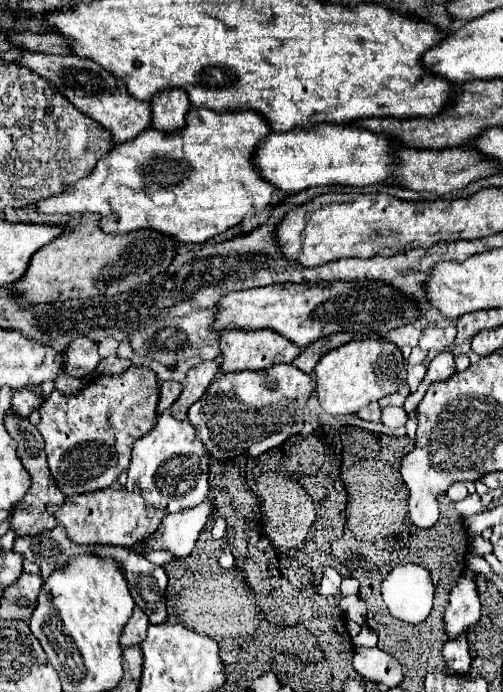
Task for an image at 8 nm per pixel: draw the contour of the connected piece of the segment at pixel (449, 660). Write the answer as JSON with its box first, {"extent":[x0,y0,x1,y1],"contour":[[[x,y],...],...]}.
{"extent":[444,634,470,674],"contour":[[[462,634],[460,638],[454,638],[454,640],[448,640],[444,644],[444,660],[448,664],[448,668],[456,670],[456,672],[462,672],[466,674],[470,670],[470,650],[468,650],[468,642],[466,642],[466,634]]]}

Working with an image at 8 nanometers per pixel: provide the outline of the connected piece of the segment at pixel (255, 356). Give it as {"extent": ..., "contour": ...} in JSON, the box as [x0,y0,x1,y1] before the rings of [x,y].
{"extent":[220,328,302,372],"contour":[[[262,328],[262,330],[228,330],[228,332],[222,334],[220,348],[222,348],[222,358],[220,358],[222,372],[266,370],[266,368],[272,368],[274,364],[280,364],[280,362],[292,362],[302,352],[300,346],[296,346],[294,342],[290,342],[288,338],[284,338],[282,334],[278,334],[270,328]]]}

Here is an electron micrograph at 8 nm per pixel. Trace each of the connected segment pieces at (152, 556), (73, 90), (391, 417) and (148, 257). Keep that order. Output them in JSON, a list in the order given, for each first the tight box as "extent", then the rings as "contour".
[{"extent":[146,550,176,566],"contour":[[[154,550],[154,552],[150,552],[148,556],[146,556],[152,564],[158,564],[158,566],[164,566],[166,562],[172,562],[176,556],[172,556],[170,552],[162,552],[162,550]]]},{"extent":[18,52,152,144],"contour":[[[22,52],[22,56],[18,58],[18,64],[26,66],[40,78],[48,80],[82,114],[96,120],[104,130],[108,130],[116,144],[132,140],[138,132],[150,128],[150,120],[152,120],[150,104],[142,102],[142,100],[134,100],[134,96],[130,96],[126,92],[126,88],[122,88],[122,84],[118,84],[118,80],[114,80],[114,76],[110,76],[110,72],[106,72],[100,64],[94,64],[92,60],[72,56],[72,54],[58,56],[58,54]]]},{"extent":[382,406,406,428],"contour":[[[390,406],[390,408],[384,408],[382,410],[382,424],[384,426],[388,426],[388,428],[400,428],[400,426],[404,426],[406,424],[406,412],[404,412],[404,408],[394,408],[394,406]]]},{"extent":[12,214,176,304],"contour":[[[84,214],[72,220],[58,238],[54,238],[50,244],[40,248],[30,258],[30,264],[24,276],[18,282],[14,282],[12,286],[14,294],[20,294],[30,304],[52,302],[56,298],[54,294],[70,294],[68,298],[78,298],[78,294],[80,296],[96,296],[96,294],[116,296],[132,288],[138,288],[144,282],[150,282],[156,274],[164,272],[170,266],[174,252],[176,252],[176,242],[170,240],[168,236],[162,236],[160,232],[154,232],[154,230],[136,230],[128,234],[106,234],[96,226],[96,220],[92,218],[98,218],[98,216]]]}]

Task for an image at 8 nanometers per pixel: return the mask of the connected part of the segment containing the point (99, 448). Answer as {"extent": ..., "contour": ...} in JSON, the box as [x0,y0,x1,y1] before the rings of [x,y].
{"extent":[38,366,160,496],"contour":[[[130,366],[122,374],[114,376],[100,376],[94,382],[86,384],[84,390],[78,394],[66,396],[54,390],[44,404],[40,406],[40,424],[38,430],[46,442],[46,454],[50,472],[58,484],[58,488],[66,496],[84,494],[84,492],[96,492],[108,488],[118,476],[128,468],[132,444],[142,434],[150,432],[150,428],[156,424],[156,406],[160,396],[160,382],[156,374],[146,366]]]}

